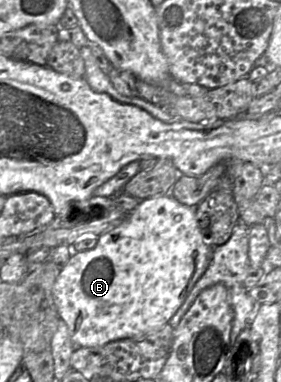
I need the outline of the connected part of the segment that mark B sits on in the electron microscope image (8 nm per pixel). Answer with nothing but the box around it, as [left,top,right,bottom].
[54,194,214,347]

